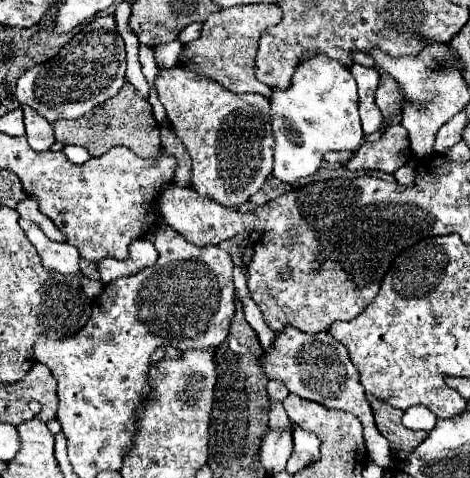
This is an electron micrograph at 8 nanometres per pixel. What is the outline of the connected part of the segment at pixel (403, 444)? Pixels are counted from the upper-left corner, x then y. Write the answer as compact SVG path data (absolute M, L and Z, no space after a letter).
M366 394L368 402L372 406L374 418L376 418L376 428L382 432L382 436L390 442L390 452L394 456L398 456L400 460L414 450L424 436L428 436L428 432L414 432L402 426L400 418L402 418L402 410L392 408L390 404L384 404L382 400L374 398L372 394Z

